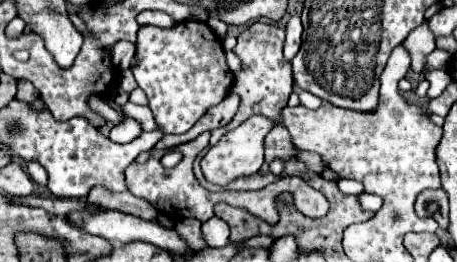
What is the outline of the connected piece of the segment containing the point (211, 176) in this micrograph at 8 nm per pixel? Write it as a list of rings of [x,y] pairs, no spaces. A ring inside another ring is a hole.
[[[253,115],[249,121],[245,121],[241,127],[229,131],[217,145],[213,145],[205,157],[201,159],[201,169],[203,175],[209,183],[215,183],[219,187],[227,187],[231,181],[235,181],[237,177],[245,177],[245,175],[253,175],[257,173],[257,169],[261,167],[261,159],[263,159],[263,139],[265,135],[273,129],[273,125],[277,125],[275,121],[269,121],[267,117],[261,115]]]

